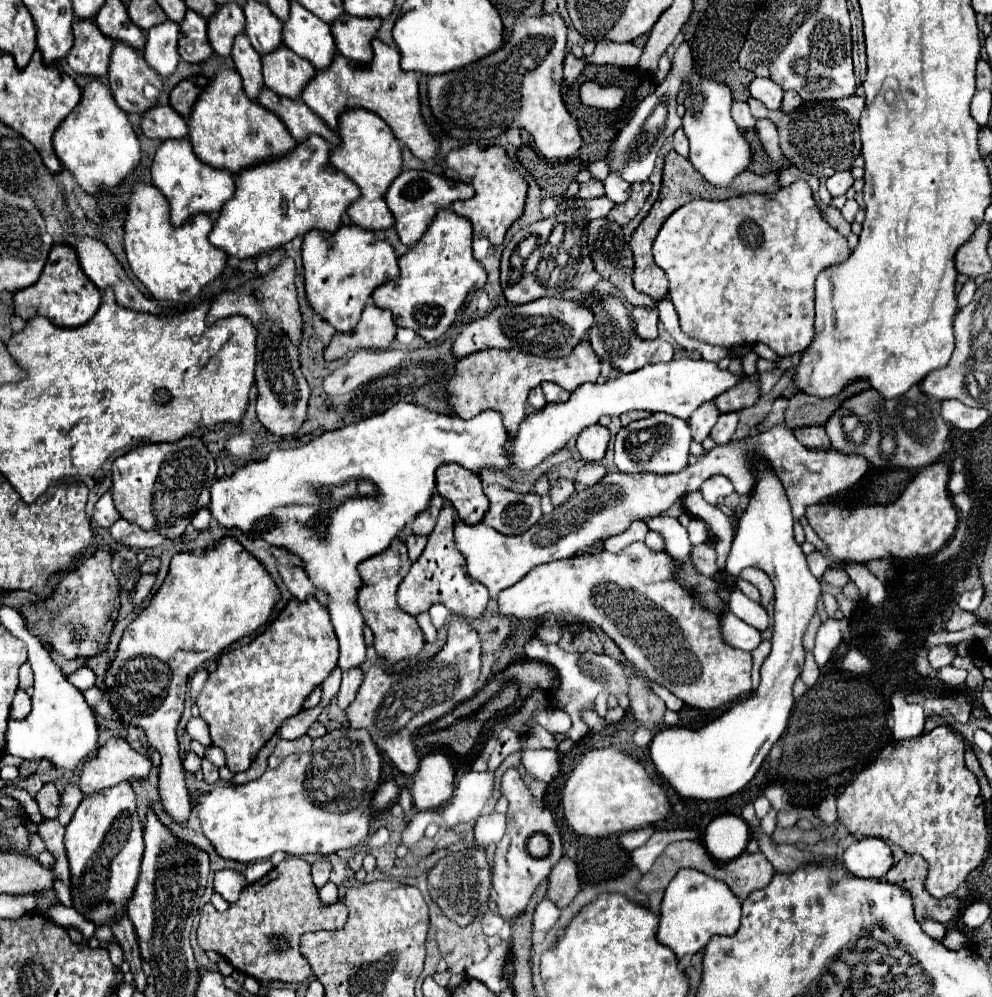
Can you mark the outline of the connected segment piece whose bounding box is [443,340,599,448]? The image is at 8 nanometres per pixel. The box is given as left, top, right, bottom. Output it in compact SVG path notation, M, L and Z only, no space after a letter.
M581 340L567 356L547 358L533 356L519 350L497 350L487 348L479 352L471 352L455 364L453 376L443 384L443 398L453 408L453 414L459 418L473 418L485 410L497 410L503 416L505 430L509 434L509 442L505 448L513 446L513 436L517 436L519 424L525 420L527 396L533 388L543 382L555 382L561 388L573 392L585 382L595 382L599 378L599 358L589 346L587 340Z

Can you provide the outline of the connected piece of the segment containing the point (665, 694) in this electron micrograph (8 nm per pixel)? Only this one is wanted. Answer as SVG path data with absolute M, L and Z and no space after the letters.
M651 682L651 684L653 684L653 692L657 692L657 696L665 702L665 706L667 706L669 710L673 710L673 712L679 712L679 710L681 710L683 702L681 702L677 696L673 696L669 690L661 688L661 686L659 686L659 684L655 684L655 682Z

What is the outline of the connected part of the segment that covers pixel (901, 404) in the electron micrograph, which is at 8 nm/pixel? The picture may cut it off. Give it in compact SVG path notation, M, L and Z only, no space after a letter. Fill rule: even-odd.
M913 386L907 394L893 400L881 400L871 390L853 396L837 410L827 430L831 430L827 432L831 446L841 454L859 454L875 468L891 466L917 470L941 458L951 434L951 424L941 418L941 404L925 396L919 386Z

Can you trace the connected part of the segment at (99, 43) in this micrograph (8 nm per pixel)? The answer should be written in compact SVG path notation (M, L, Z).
M91 18L75 20L73 34L75 34L75 42L67 54L69 66L79 74L91 74L91 76L107 74L113 40L103 36L95 20Z

